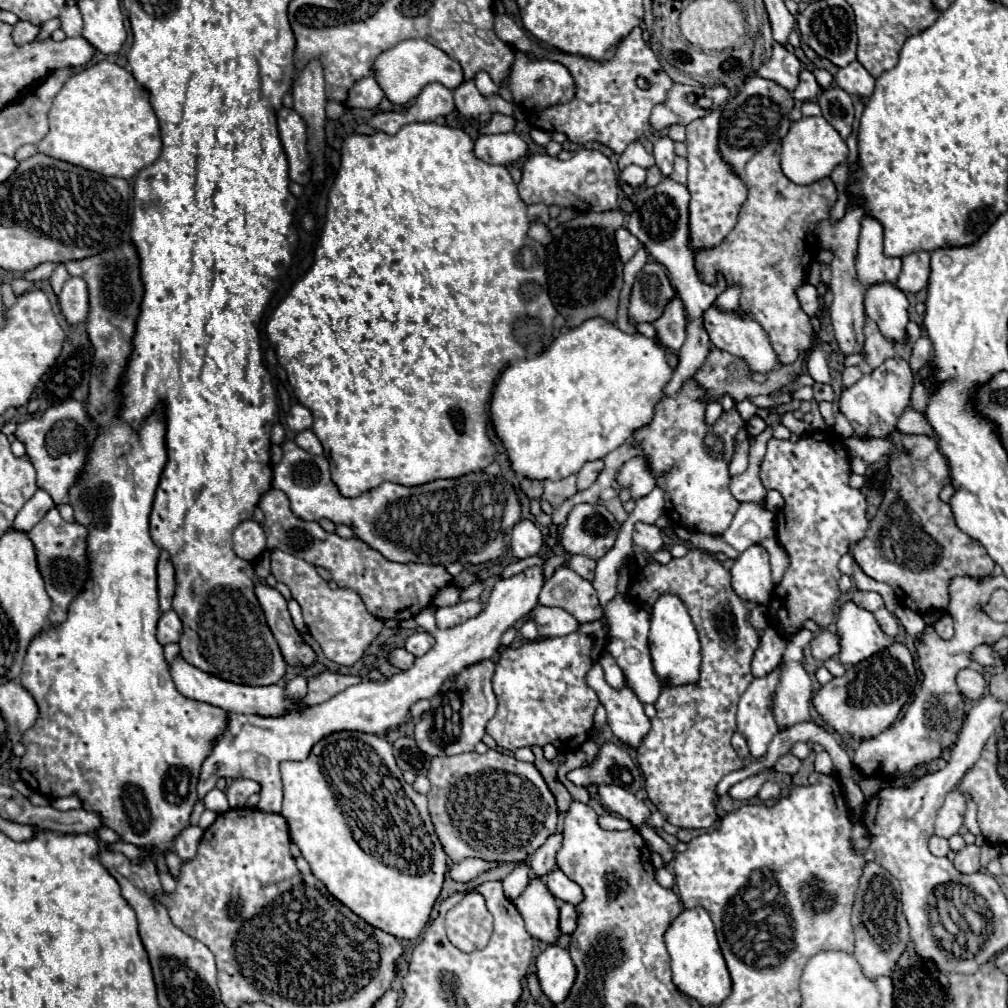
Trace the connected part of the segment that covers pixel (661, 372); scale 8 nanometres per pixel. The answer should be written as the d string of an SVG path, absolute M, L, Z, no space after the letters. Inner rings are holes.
M594 317L560 335L536 359L508 365L492 393L490 411L496 435L508 451L512 469L530 479L558 481L578 473L584 463L602 459L612 449L626 443L632 433L652 421L656 405L666 397L664 385L668 385L674 373L666 357L668 353L674 351L658 337L650 339L642 333L624 333L616 323Z

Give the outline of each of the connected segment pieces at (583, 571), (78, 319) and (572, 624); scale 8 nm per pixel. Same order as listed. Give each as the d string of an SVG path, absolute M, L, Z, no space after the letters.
M572 555L570 561L568 561L568 567L570 567L572 571L576 571L580 577L584 577L586 581L592 581L592 579L594 579L594 567L596 567L596 561L590 559L590 557Z
M70 277L60 295L60 309L68 323L82 323L88 317L88 285L82 277Z
M538 605L530 617L538 623L540 637L562 637L574 633L580 627L580 623L568 611L556 607Z

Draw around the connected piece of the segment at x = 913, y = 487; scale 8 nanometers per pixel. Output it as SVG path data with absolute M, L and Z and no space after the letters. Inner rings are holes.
M894 431L890 439L896 445L896 451L890 455L892 483L882 499L876 517L870 521L866 537L856 543L852 555L868 577L888 583L894 589L900 605L916 613L924 613L928 609L944 611L948 605L950 579L956 575L986 577L992 573L994 561L978 541L974 541L956 527L950 505L938 499L940 489L950 483L950 475L948 475L948 461L940 455L936 441L928 435L900 435L898 431Z

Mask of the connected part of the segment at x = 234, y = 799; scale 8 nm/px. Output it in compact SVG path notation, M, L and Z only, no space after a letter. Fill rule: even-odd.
M236 779L228 785L226 789L226 797L228 797L228 803L232 809L240 809L246 805L246 799L256 793L260 787L256 781L250 781L250 779Z

